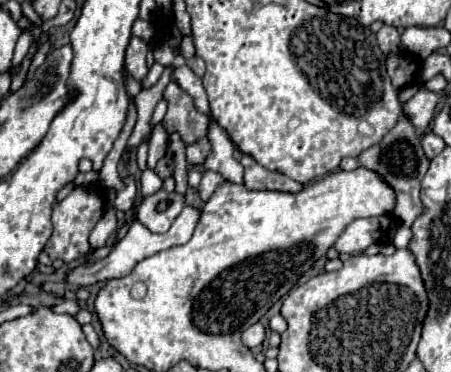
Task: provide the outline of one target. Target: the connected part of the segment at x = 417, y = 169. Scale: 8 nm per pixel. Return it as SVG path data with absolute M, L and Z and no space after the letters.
M402 109L402 115L400 115L398 123L388 131L388 135L380 143L368 147L366 151L362 151L358 155L358 163L362 167L378 173L378 177L382 181L386 181L394 189L394 195L396 195L394 215L398 217L398 221L402 225L410 225L420 215L420 211L422 211L420 181L426 175L430 161L426 159L426 155L422 151L422 145L420 145L420 135L416 133L414 125L408 121L404 109Z

